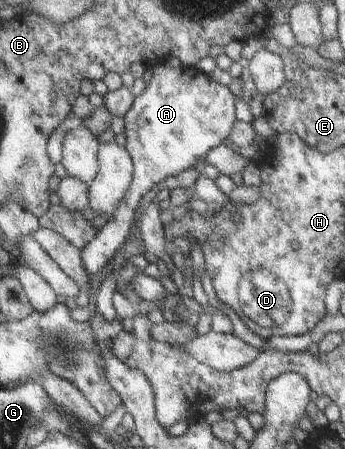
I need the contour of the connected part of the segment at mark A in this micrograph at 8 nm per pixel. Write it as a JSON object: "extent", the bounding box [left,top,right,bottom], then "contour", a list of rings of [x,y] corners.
{"extent":[80,62,236,281],"contour":[[[158,62],[150,64],[148,70],[152,75],[146,88],[134,97],[130,108],[121,116],[125,148],[132,162],[130,184],[116,204],[112,218],[80,249],[80,262],[89,281],[124,244],[138,200],[151,193],[158,182],[192,168],[211,148],[227,143],[226,136],[236,120],[235,96],[227,86],[216,84],[195,67],[173,68]]]}

